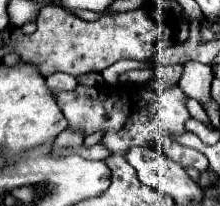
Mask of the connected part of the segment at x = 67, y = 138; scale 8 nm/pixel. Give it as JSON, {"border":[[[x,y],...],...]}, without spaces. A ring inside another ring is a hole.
{"border":[[[65,130],[65,132],[61,132],[55,140],[53,140],[53,144],[51,146],[57,146],[57,148],[75,148],[75,146],[81,146],[81,142],[83,142],[83,134],[71,134],[71,130]]]}

